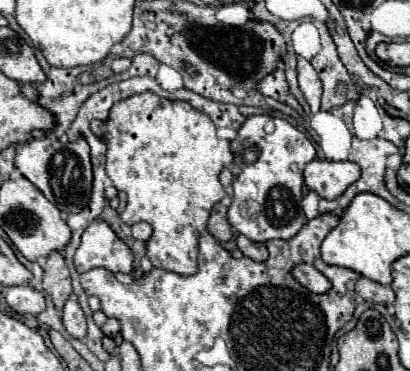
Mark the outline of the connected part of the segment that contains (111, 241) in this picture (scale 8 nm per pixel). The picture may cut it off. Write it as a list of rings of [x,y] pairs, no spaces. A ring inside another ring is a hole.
[[[95,219],[81,235],[81,245],[75,251],[75,269],[79,273],[95,267],[105,267],[113,273],[131,273],[131,263],[131,249],[105,221]]]

